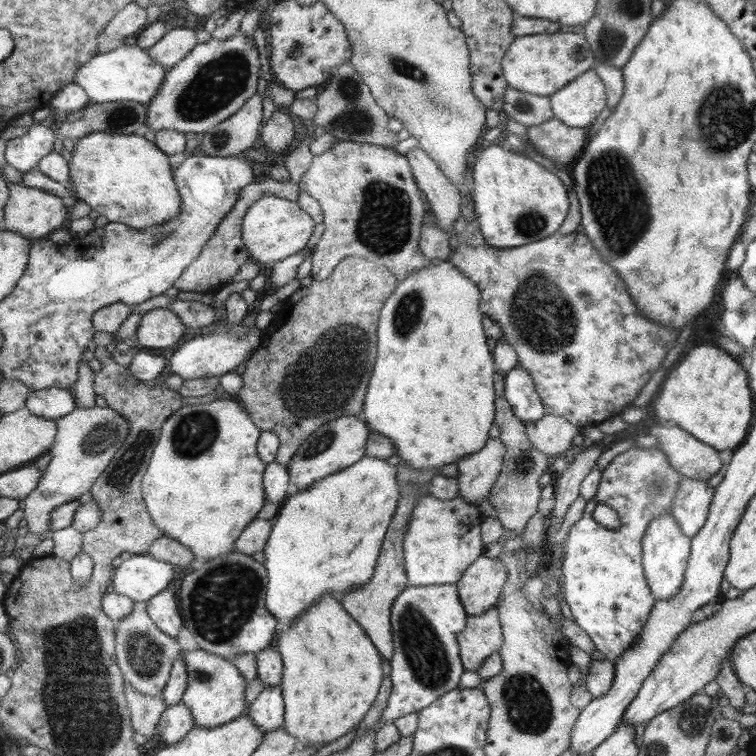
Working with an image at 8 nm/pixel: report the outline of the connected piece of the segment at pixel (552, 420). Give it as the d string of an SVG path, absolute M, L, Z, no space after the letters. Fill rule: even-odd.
M545 414L536 422L524 422L525 431L533 447L552 459L571 448L571 442L582 428L561 416Z

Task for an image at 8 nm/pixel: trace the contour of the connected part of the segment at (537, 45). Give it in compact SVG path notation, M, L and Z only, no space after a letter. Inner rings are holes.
M560 32L515 37L502 59L507 86L537 96L554 95L566 84L593 69L595 54L581 32Z

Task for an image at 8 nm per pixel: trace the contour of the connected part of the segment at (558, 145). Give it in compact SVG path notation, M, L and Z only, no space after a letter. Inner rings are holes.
M556 117L527 129L528 141L534 150L562 164L572 164L589 139L587 129L568 127Z

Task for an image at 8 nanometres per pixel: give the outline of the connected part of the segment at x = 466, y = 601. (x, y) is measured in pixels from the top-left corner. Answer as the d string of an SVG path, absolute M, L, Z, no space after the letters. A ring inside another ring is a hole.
M480 556L456 583L466 613L480 616L497 606L498 596L502 595L502 588L507 581L508 570L498 558Z

